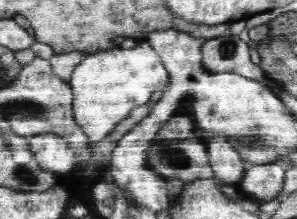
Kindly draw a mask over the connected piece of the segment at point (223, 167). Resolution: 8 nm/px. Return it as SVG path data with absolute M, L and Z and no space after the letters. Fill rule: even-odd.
M222 134L206 135L209 164L218 182L237 185L244 172L253 165L239 157L234 145L226 141Z

